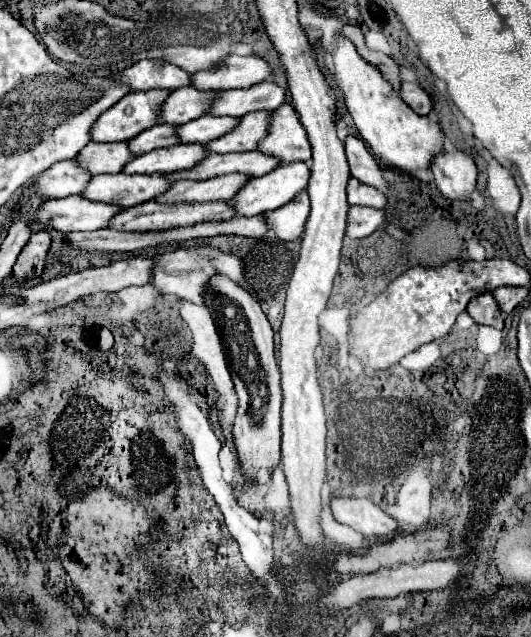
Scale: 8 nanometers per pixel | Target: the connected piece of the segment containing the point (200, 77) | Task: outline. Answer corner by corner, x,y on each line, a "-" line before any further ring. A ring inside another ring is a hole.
227,55
217,67
211,67
209,71
193,73
191,85
201,87
201,91
243,89
243,87
251,87
269,79
269,75
271,75
271,67
261,57

